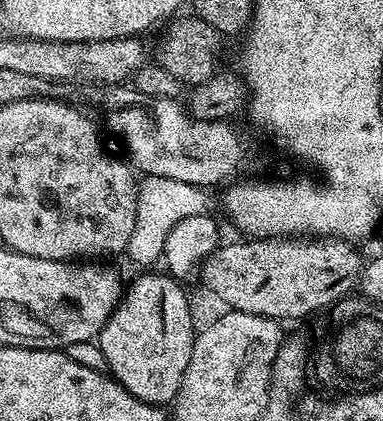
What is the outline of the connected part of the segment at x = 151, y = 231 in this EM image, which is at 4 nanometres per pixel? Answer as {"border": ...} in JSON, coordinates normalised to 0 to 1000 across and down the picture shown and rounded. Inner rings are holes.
{"border":[[[384,416],[360,437],[360,494],[355,496],[355,544],[334,572],[329,596],[350,625],[402,625],[423,615],[428,577],[439,572],[439,553],[480,525],[480,515],[535,511],[551,499],[548,473],[530,447],[483,435],[449,430],[439,420]]]}

